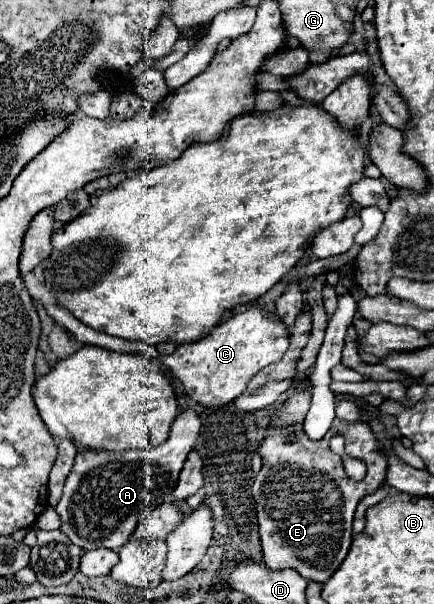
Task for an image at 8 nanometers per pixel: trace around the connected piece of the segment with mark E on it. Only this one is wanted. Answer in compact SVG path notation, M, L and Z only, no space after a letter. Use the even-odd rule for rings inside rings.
M334 418L332 428L320 440L310 440L304 428L276 428L270 424L268 436L256 452L262 458L262 470L254 478L252 496L256 502L264 564L274 570L294 568L306 580L324 584L348 554L352 518L358 502L386 480L386 454L378 448L378 440L368 424L352 424L338 418ZM336 432L346 438L346 454L368 466L362 482L350 480L344 472L342 458L330 450L328 440Z

